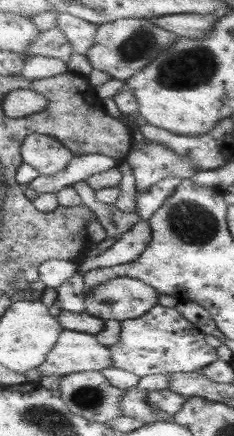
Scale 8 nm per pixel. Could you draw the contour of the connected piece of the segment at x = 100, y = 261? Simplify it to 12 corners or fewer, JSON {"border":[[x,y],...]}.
{"border":[[140,220],[99,255],[84,257],[79,274],[131,263],[151,239],[150,221]]}

